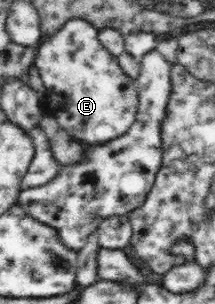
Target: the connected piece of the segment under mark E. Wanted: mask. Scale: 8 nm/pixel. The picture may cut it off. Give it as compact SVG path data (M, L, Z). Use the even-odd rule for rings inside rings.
M72 18L65 22L64 28L52 37L45 37L38 46L37 58L34 66L40 72L46 92L50 92L54 98L46 108L48 114L58 119L58 124L70 136L78 141L88 142L90 145L103 144L122 136L137 120L137 108L139 96L136 83L130 78L119 65L117 57L112 56L101 44L97 37L98 30L87 20Z

